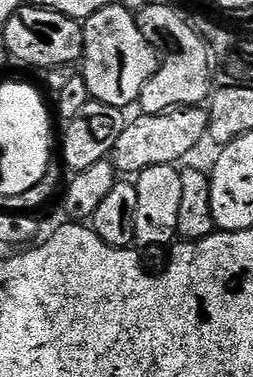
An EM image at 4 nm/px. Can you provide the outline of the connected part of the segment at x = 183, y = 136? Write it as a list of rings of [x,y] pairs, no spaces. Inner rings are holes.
[[[202,106],[198,107],[177,107],[174,111],[162,111],[160,115],[136,114],[136,119],[132,118],[127,124],[127,128],[117,137],[117,145],[110,153],[110,160],[115,164],[116,172],[125,174],[127,177],[134,177],[140,171],[149,169],[149,165],[169,165],[170,163],[178,164],[179,159],[183,159],[202,139],[208,138],[207,126],[209,117]]]

